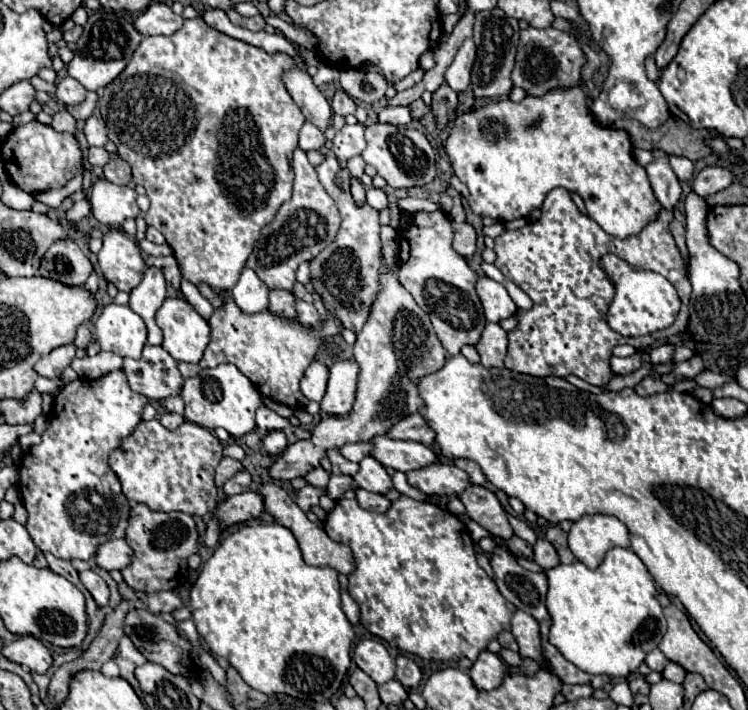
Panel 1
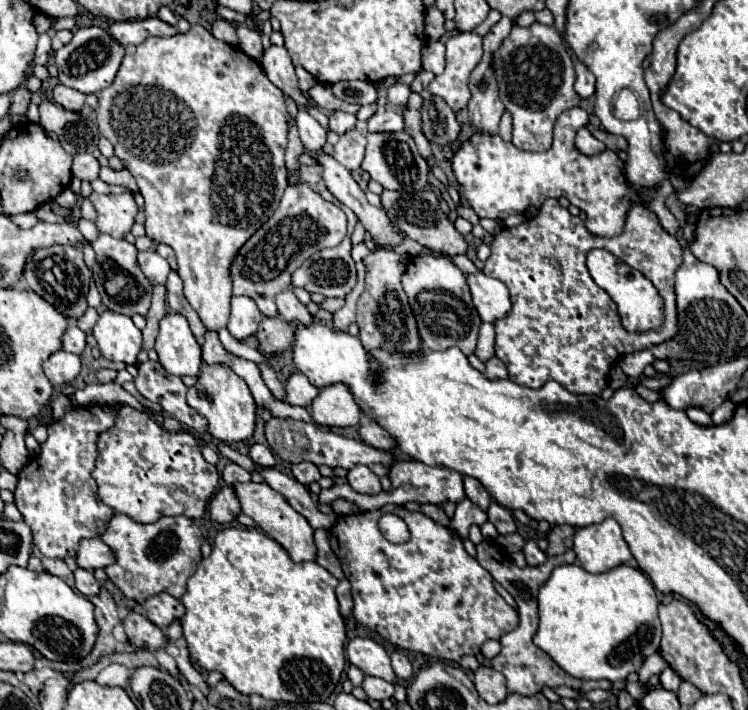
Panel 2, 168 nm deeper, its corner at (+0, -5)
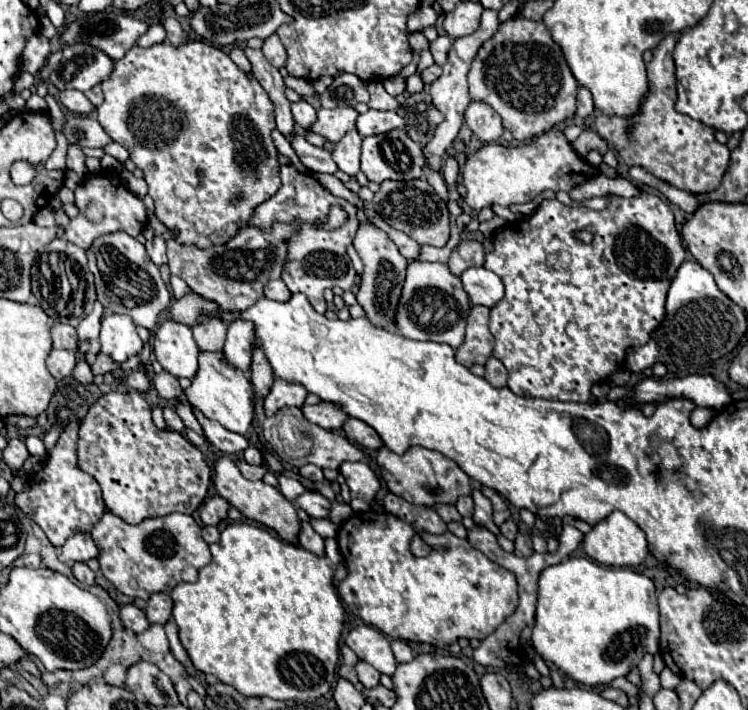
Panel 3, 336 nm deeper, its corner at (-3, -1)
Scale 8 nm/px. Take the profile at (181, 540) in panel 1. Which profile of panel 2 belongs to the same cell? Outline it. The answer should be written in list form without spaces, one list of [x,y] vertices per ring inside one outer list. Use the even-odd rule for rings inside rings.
[[[115,514],[101,540],[115,552],[115,564],[107,566],[109,580],[131,600],[143,604],[147,598],[167,592],[181,598],[187,580],[201,562],[201,530],[187,516],[163,516],[153,524],[141,524],[125,514]]]

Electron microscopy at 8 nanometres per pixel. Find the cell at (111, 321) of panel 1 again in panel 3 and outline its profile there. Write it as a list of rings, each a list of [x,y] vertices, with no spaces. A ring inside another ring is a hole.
[[[106,314],[100,326],[100,346],[102,354],[110,356],[116,364],[124,364],[142,350],[144,342],[140,340],[130,316]]]

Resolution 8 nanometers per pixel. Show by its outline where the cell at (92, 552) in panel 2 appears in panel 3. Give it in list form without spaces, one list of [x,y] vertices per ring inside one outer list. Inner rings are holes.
[[[74,534],[60,548],[62,562],[88,562],[98,556],[98,548],[90,534]]]

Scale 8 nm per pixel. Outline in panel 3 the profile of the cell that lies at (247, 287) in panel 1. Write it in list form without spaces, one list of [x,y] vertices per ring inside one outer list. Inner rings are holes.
[[[236,320],[228,326],[226,344],[224,344],[224,358],[230,366],[248,372],[252,360],[252,342],[254,342],[254,328],[252,322]]]

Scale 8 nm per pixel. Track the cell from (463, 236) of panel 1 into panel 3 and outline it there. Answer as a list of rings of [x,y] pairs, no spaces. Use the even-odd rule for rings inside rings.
[[[416,178],[408,182],[386,180],[380,184],[380,190],[374,194],[370,204],[374,212],[392,228],[408,234],[420,246],[444,246],[450,238],[450,222],[448,222],[448,208],[442,198],[434,192],[434,188],[426,182],[426,178]]]

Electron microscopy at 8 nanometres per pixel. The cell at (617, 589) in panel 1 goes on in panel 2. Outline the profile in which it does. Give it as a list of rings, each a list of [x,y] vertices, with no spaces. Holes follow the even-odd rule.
[[[579,564],[557,566],[549,580],[539,588],[539,630],[533,636],[537,646],[547,652],[567,674],[581,680],[625,680],[645,660],[645,648],[659,650],[661,624],[657,616],[657,594],[649,578],[629,564],[615,566],[603,574],[589,574]]]

